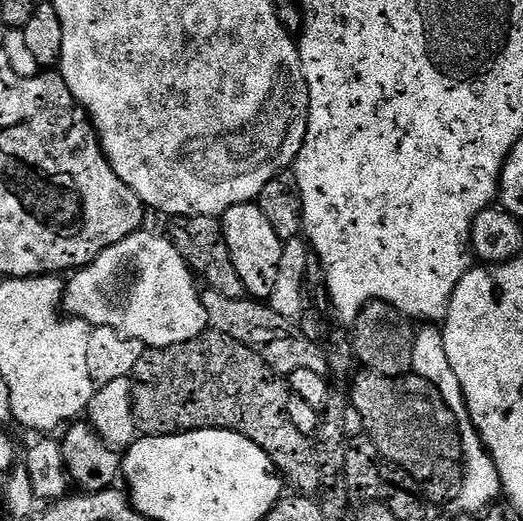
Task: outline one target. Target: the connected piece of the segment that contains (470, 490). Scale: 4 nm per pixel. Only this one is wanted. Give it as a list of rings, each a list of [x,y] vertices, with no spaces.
[[[423,326],[416,331],[411,372],[433,382],[441,398],[445,398],[445,406],[449,406],[449,410],[453,410],[453,418],[457,418],[457,430],[461,434],[461,450],[463,451],[463,481],[459,500],[465,502],[466,500],[500,499],[503,496],[503,483],[497,474],[497,466],[469,418],[467,403],[461,394],[461,382],[457,382],[453,374],[453,366],[449,366],[449,358],[445,355],[445,338],[438,327]]]

